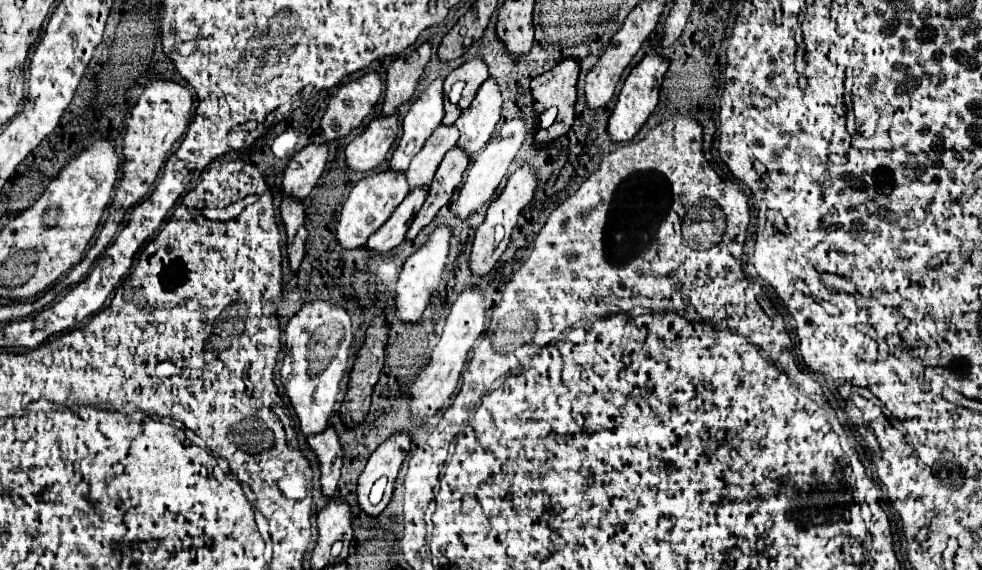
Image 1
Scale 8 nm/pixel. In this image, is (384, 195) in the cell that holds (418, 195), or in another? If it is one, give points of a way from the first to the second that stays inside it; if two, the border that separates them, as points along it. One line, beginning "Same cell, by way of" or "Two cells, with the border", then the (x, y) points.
Two cells, with the border (365, 246), (367, 240), (390, 218), (394, 209), (402, 203), (411, 190)

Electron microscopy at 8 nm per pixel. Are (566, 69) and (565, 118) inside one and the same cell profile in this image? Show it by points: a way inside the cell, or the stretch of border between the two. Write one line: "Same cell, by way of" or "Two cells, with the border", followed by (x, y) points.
Same cell, by way of (565, 94)

